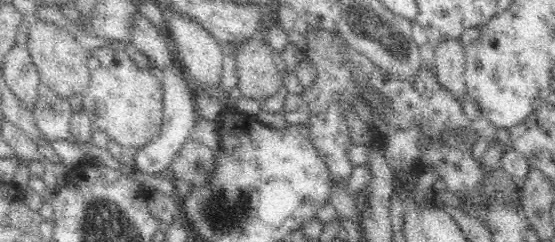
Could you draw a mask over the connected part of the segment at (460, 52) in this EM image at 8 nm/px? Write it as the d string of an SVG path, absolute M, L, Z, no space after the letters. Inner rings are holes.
M448 40L435 47L436 80L451 94L453 99L465 103L467 88L465 85L465 51L458 40Z

